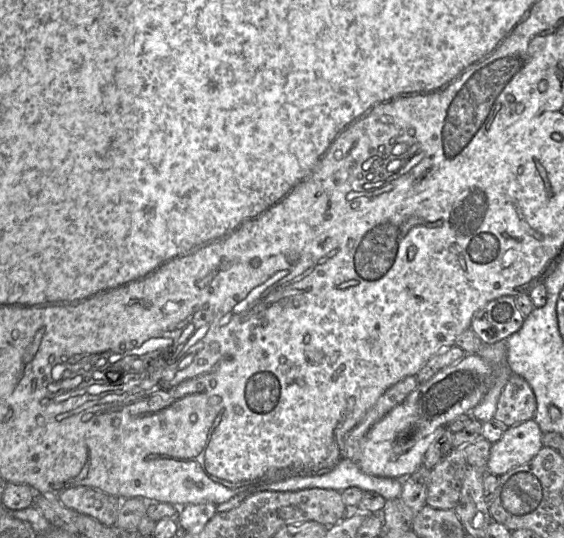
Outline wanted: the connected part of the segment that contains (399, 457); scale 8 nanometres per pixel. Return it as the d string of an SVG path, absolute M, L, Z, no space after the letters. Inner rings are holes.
M465 354L454 365L437 372L424 383L419 383L406 399L387 413L366 434L362 456L357 462L360 469L378 477L397 478L400 483L421 465L426 451L440 429L458 416L471 413L490 387L492 369L478 354Z

